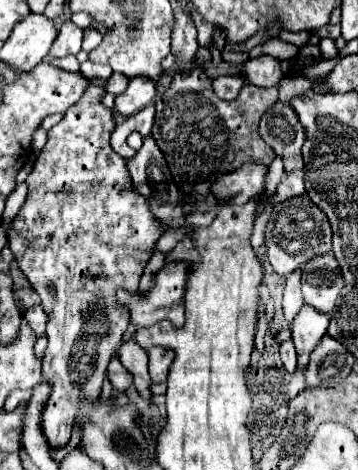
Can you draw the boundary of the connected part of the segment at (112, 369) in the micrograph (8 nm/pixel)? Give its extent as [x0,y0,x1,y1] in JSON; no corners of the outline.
[106,356,132,392]

